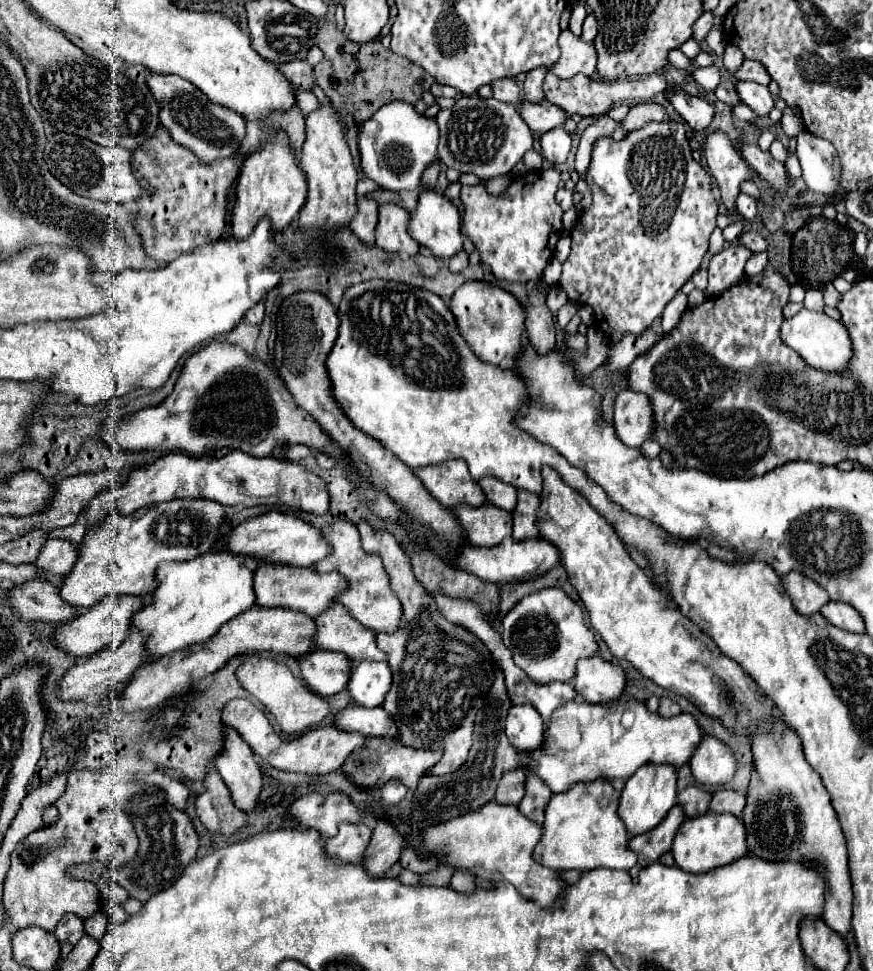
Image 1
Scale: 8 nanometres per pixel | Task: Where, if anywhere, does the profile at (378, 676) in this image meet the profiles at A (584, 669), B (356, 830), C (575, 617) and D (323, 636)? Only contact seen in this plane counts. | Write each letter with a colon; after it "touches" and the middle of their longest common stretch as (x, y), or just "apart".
A: apart
B: apart
C: apart
D: touches (370, 660)

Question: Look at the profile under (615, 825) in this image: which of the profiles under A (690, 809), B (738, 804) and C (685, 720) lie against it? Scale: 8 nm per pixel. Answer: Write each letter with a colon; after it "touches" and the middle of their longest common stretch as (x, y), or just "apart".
A: apart
B: apart
C: touches (582, 781)

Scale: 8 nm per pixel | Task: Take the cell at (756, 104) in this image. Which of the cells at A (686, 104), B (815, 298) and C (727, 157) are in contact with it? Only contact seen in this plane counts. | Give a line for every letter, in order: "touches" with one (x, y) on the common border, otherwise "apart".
A: apart
B: apart
C: apart

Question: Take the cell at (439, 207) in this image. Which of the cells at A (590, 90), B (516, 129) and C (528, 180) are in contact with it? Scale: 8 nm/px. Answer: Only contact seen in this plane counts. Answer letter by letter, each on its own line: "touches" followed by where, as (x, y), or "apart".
A: apart
B: apart
C: touches (460, 225)

